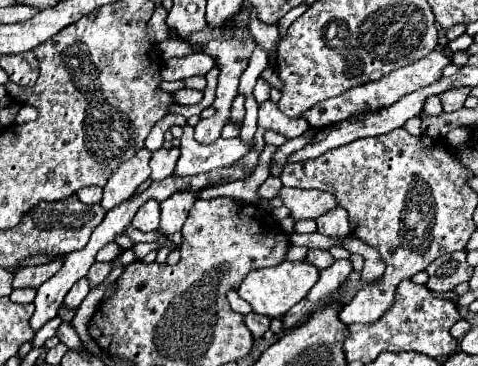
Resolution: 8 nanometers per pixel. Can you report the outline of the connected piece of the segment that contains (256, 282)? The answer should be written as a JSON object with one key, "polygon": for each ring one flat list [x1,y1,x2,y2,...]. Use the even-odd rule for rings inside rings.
{"polygon":[[283,261,275,267,263,267,263,269,249,273,237,293,241,299,245,299,253,307,253,313,273,319,273,317,285,315,293,305,297,305,301,299,305,299,309,289,317,283,317,279,319,279,317,267,313,267,305,261,295,261,295,263]]}

